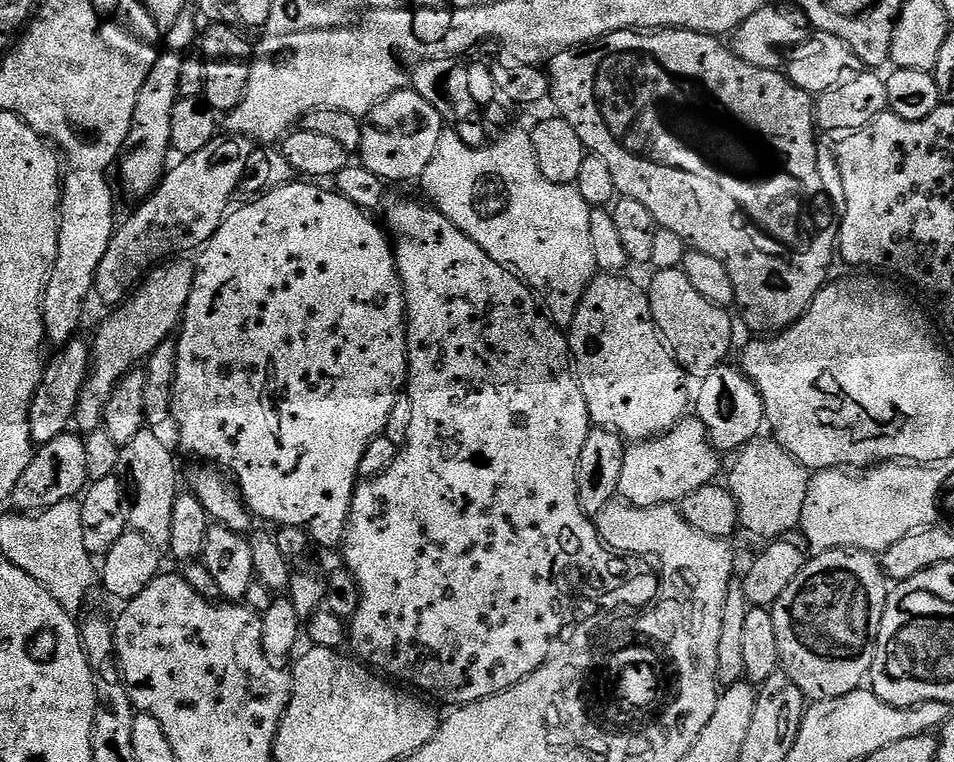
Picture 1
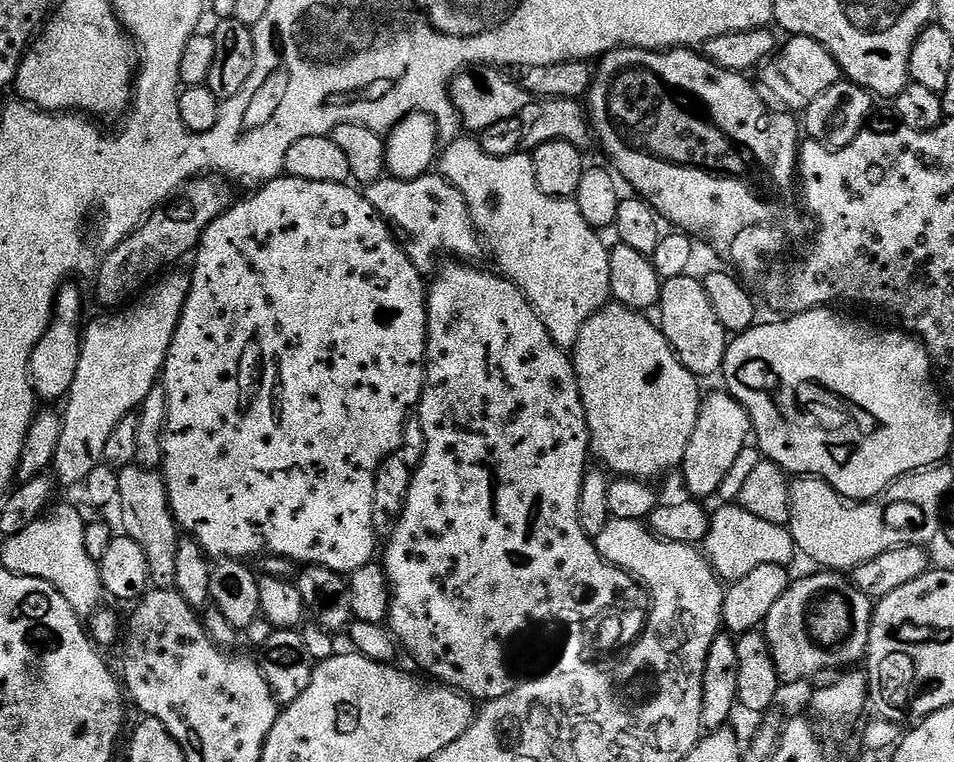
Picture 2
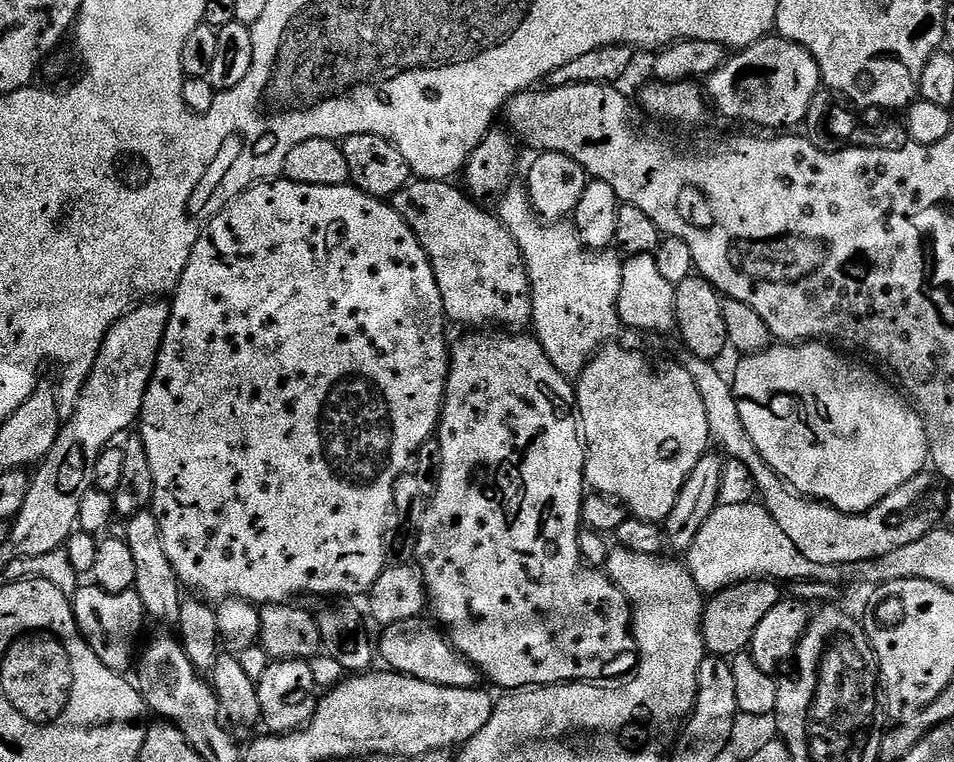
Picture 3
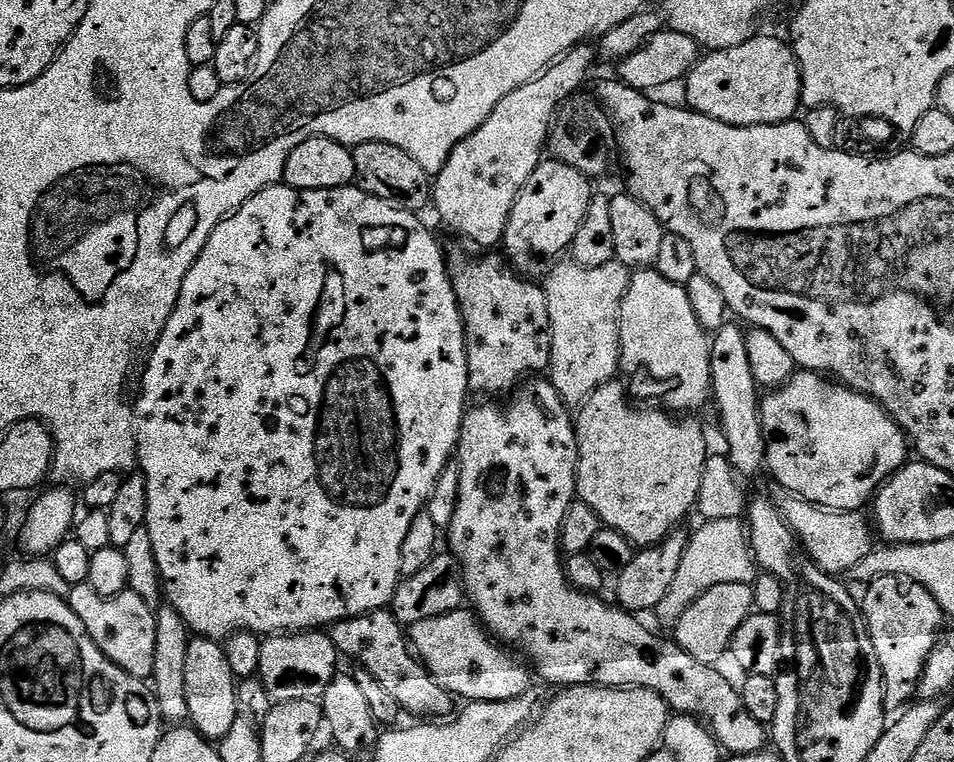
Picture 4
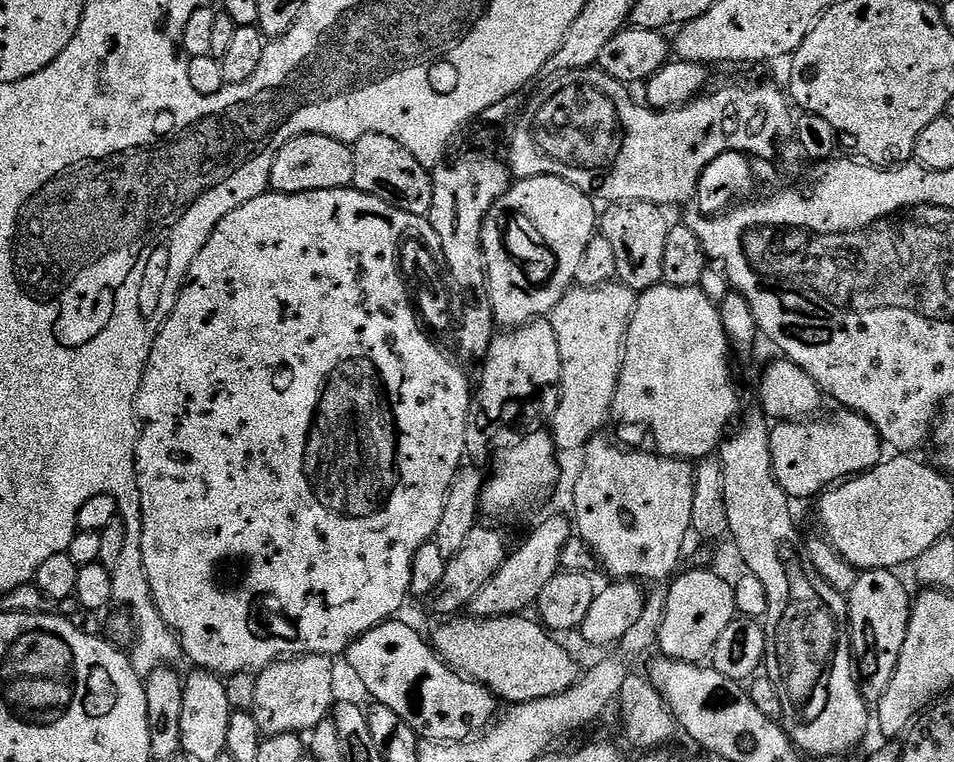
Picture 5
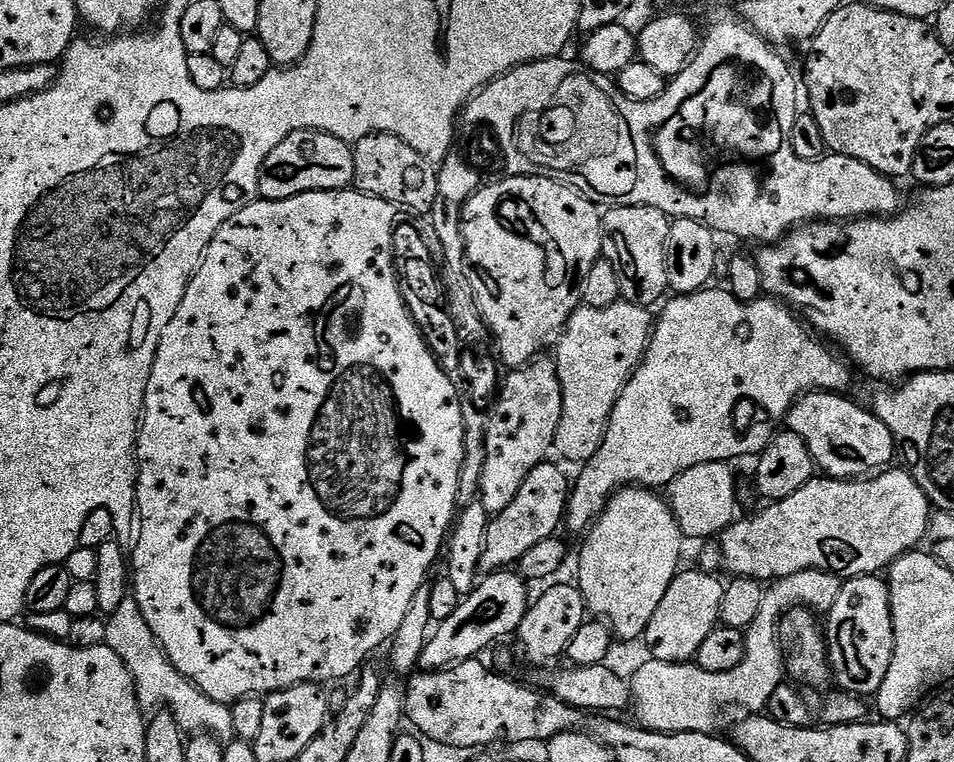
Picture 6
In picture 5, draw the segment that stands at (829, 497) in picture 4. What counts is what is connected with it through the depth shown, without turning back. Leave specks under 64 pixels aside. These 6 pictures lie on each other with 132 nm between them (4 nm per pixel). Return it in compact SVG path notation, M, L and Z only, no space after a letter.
M851 410L841 411L840 420L828 420L825 424L804 424L808 422L780 422L771 429L770 454L776 481L782 486L784 493L793 501L799 502L807 496L819 497L825 490L862 472L869 472L881 463L880 448L882 441L880 433L866 417Z

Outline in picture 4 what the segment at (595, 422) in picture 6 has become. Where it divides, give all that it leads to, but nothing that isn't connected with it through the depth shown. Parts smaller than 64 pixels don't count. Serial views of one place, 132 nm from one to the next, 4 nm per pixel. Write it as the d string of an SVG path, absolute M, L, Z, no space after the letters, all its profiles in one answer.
M617 259L597 268L564 263L557 263L542 284L552 331L550 382L565 404L579 406L620 372L620 303L630 270Z

